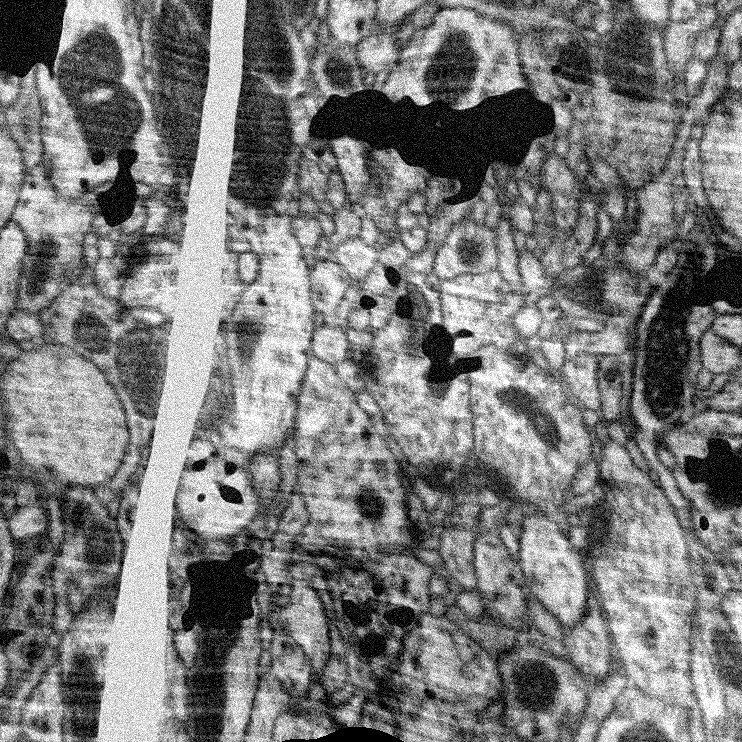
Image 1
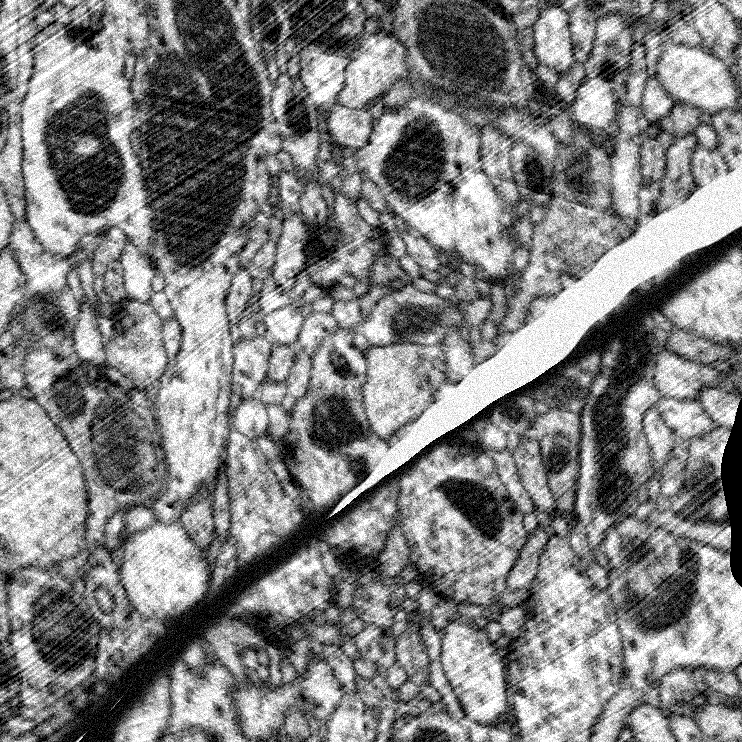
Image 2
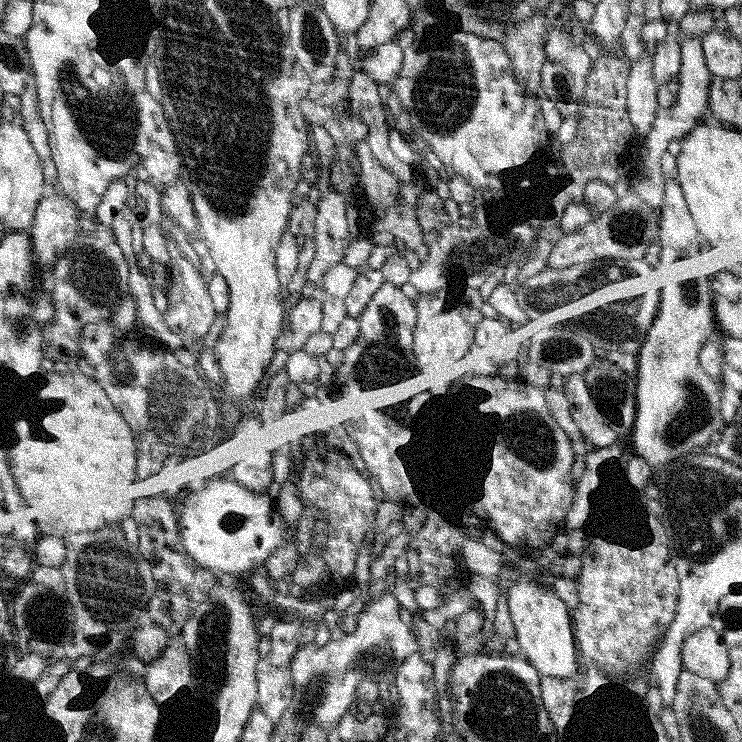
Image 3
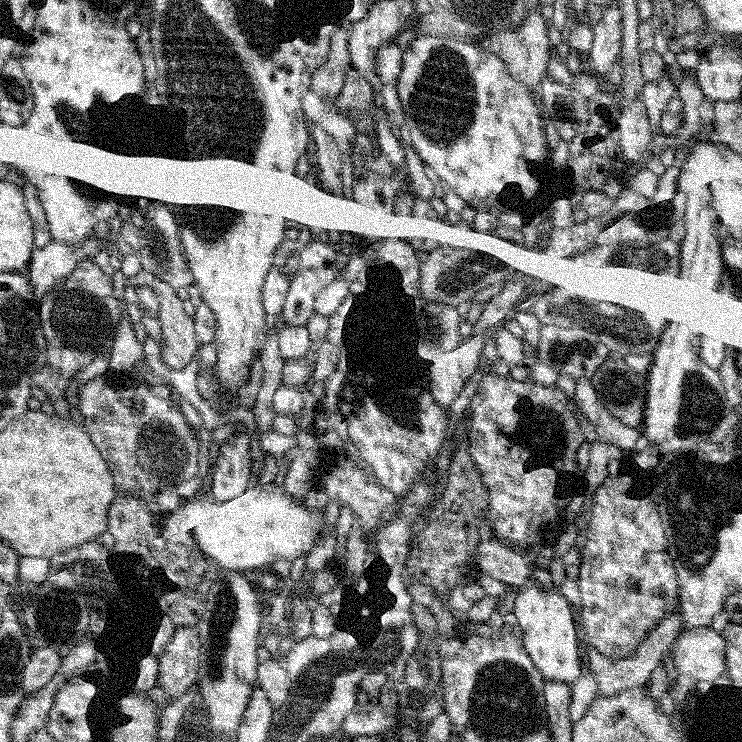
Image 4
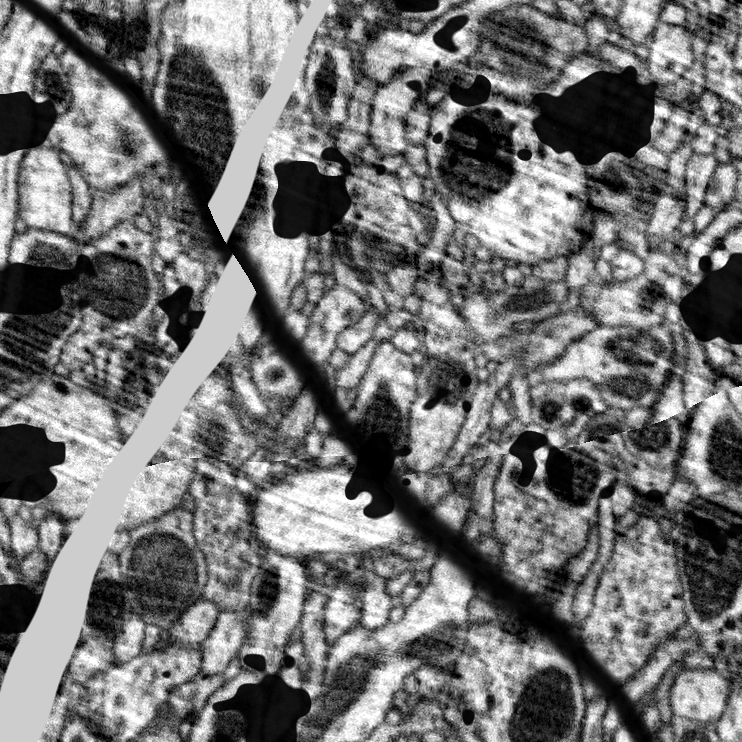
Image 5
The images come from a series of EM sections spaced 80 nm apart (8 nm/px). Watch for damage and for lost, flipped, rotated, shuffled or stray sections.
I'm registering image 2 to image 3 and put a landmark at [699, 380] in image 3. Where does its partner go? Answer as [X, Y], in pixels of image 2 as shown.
[640, 439]

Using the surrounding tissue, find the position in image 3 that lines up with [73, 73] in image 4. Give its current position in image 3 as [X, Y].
[73, 44]

